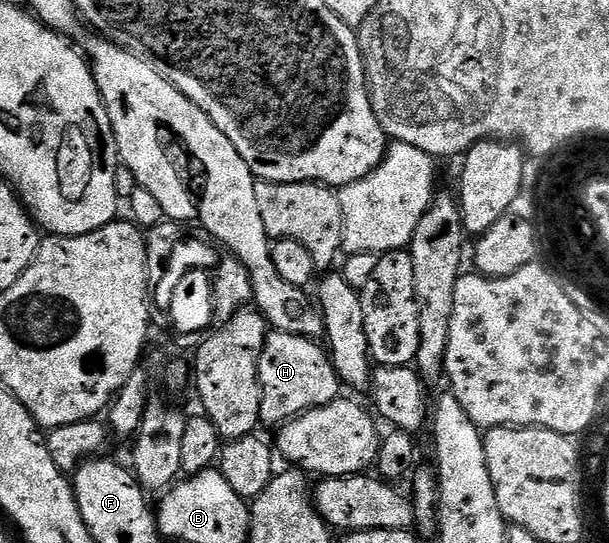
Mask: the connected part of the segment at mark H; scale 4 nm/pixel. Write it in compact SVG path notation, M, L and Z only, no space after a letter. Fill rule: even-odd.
M268 332L259 360L259 382L259 420L264 426L282 427L302 413L338 401L341 397L341 382L331 362L330 352L318 340L301 335Z

